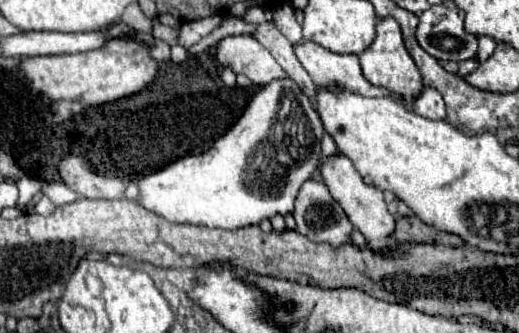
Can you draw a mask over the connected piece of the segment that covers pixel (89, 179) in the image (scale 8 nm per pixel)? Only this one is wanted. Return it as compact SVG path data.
M74 155L64 157L58 163L58 171L62 181L88 199L122 199L126 187L112 177L98 175L90 169L90 165Z

